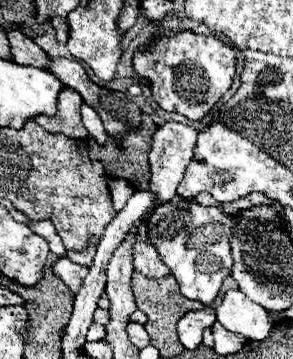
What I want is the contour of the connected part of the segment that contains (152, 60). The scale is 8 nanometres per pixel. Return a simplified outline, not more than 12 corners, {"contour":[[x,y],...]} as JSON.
{"contour":[[159,34],[133,54],[153,100],[205,118],[237,54],[219,36]]}

